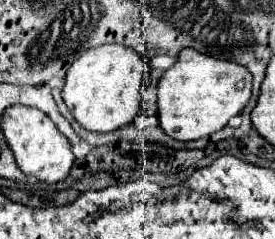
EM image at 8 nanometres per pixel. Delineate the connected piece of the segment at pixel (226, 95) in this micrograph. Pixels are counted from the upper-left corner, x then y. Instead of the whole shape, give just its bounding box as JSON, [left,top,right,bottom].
[158,48,252,140]

